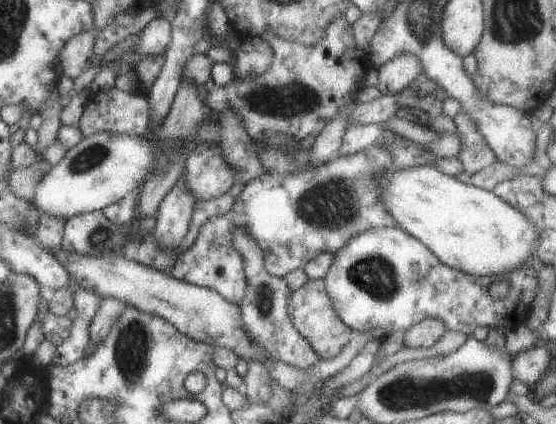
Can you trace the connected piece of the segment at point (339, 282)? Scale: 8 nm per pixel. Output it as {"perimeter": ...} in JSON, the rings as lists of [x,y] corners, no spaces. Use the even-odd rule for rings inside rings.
{"perimeter":[[[397,225],[392,228],[369,228],[352,237],[333,254],[329,269],[322,278],[332,308],[343,325],[357,333],[368,331],[372,327],[383,327],[384,337],[399,329],[406,330],[410,325],[425,318],[440,319],[446,330],[458,331],[469,336],[475,327],[490,328],[509,318],[517,307],[517,296],[519,295],[521,303],[527,303],[539,288],[535,266],[523,265],[501,276],[466,274],[441,263],[420,241],[407,235]],[[503,276],[509,283],[509,289],[502,298],[492,298],[488,294],[488,287],[494,281],[503,279]]]}

